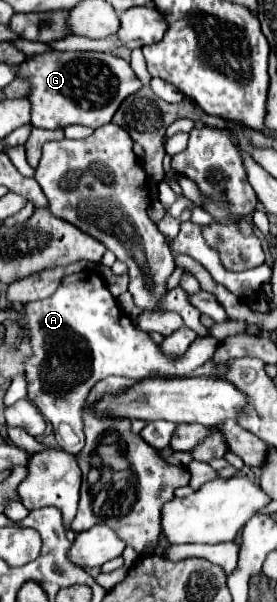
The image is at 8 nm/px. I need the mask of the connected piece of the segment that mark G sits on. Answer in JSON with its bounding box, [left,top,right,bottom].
[17,51,143,129]

